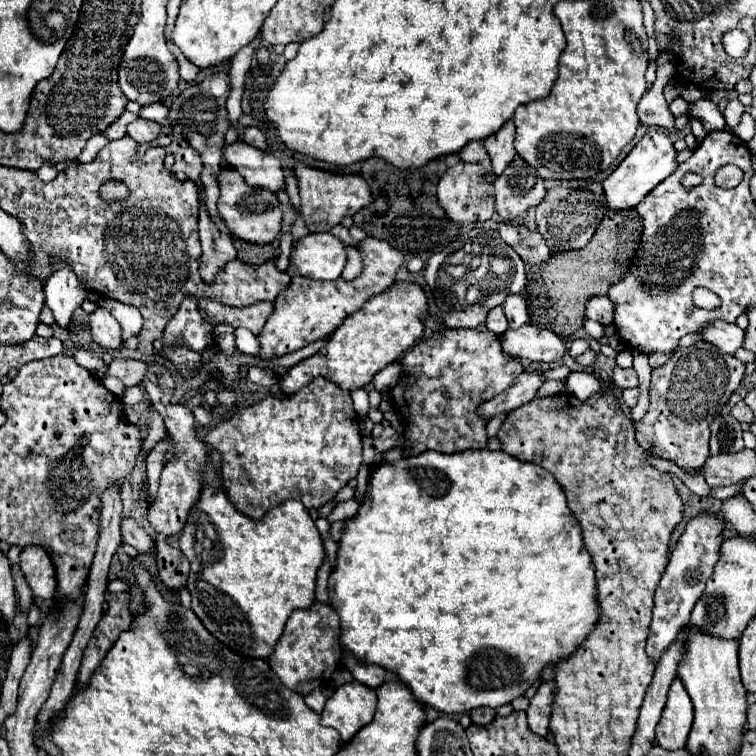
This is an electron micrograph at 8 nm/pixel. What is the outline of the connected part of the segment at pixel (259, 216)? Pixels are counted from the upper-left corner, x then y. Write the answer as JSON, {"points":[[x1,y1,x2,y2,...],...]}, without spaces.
{"points":[[225,169,219,173,219,187,221,187,221,197,219,197,217,209,235,237,249,243,271,243,279,235,281,209,275,193,249,187,235,169]]}

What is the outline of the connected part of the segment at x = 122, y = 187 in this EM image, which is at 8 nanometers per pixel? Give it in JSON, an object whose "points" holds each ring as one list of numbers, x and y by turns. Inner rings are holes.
{"points":[[109,179,109,181,103,181,99,193,105,203,115,203,115,201,125,201,125,197,129,197,129,187,125,185,125,181]]}

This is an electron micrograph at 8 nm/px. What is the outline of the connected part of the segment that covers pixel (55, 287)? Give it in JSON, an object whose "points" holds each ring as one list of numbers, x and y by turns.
{"points":[[53,259,53,273,45,281,45,305,53,311,57,325,67,327,73,311,83,303,85,289,65,261]]}

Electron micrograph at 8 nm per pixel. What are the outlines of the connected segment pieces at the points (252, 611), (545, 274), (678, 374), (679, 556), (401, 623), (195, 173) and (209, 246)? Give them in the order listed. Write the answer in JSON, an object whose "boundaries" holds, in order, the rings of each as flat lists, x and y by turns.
{"boundaries":[[[203,487,201,499,191,509,187,525,179,535,179,549,191,563,187,581,187,589,193,597,191,609,203,621,207,631,235,653,263,659,273,653,289,615,295,609,307,609,313,603,315,575,325,555,321,535,301,501,289,499,269,509,261,521,251,521,251,517,233,509,233,503,221,489,213,491,213,487]],[[609,209,585,249,569,253,553,253,549,261,541,265,527,267,527,285,523,295,527,299,529,321,537,327,551,329,561,337,573,335,585,321,585,303,589,297,607,295,607,289,627,273,627,267,641,243,641,215,635,209,625,209,625,213,613,213]],[[697,341,691,347,675,351,665,365,653,369,651,405,647,415,635,423,637,443,657,457,675,461,687,471,699,471,709,457,709,427,739,387,743,373,745,363,721,353,709,341]],[[709,513,697,515,695,519,691,519,687,523,683,535,679,537,679,541,669,557,667,569,655,591,653,621,651,621,651,629,649,629,649,637,647,637,647,655,653,659,655,665,659,663,665,649,669,649,669,645,677,639,679,631,689,623,693,605,705,591,705,581,711,577,713,565,719,559,719,547,723,541,721,531,723,531,723,521,717,519,717,515,709,515]],[[479,449,479,451,459,451,459,453,441,453,441,451,423,451,419,455,411,455,411,457,403,457,399,461,393,461,393,463,381,463,379,467,373,469,373,475,377,475,377,491,367,491,365,499,361,501,357,513,349,519,345,519,345,527,343,527,343,535,339,539,339,549,337,549,337,559,335,559,335,569,329,577,329,585,327,585,327,591,329,591,329,601,331,601,331,607,337,611,339,619,341,619,341,645,343,649,353,655,359,663,369,663,369,665,379,665,387,671,393,671,405,685,407,689,411,689,413,697,425,705,425,707,433,707,441,713,469,713,471,709,475,707,499,707,499,705,505,705,505,703,511,703,515,697,523,695,531,683,541,675,543,667,547,663,557,663,565,657,569,657,581,643,583,639,589,635,589,631,593,629,595,621,597,621,597,597,595,597,595,567,593,567,593,561,591,561,591,555,587,553,585,545,583,545,583,537,581,537,581,527,577,523,577,519,573,517,567,501,563,505,563,489,561,485,555,481,555,477,541,469,539,465,533,465,533,463,523,463,503,451,491,451,491,449]],[[183,147,175,153,175,167,173,171,183,171,199,189,199,203,205,205,205,187,199,179,199,173,203,169,203,159,193,147]],[[199,209,199,237,203,245,199,273,205,283,211,283,217,271,223,269,231,259,235,259,235,247,229,235,221,235,211,223,207,209]]]}

